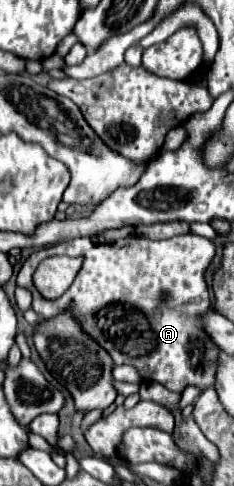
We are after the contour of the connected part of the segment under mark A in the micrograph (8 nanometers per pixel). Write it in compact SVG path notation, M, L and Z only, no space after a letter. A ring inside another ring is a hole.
M182 234L168 240L146 240L140 236L130 236L114 244L92 244L90 238L79 237L34 252L20 268L16 284L26 290L32 290L32 298L34 298L32 310L40 314L44 320L52 320L64 310L70 310L74 318L82 324L82 330L90 334L94 342L110 354L116 366L124 366L124 364L134 366L138 368L138 374L142 380L160 382L168 390L182 392L188 384L196 384L198 388L208 388L210 380L214 380L214 372L210 372L210 356L214 356L218 348L210 344L202 328L194 324L194 320L198 320L202 312L208 312L212 304L208 286L204 280L204 270L208 268L212 258L214 258L214 244L206 238L192 236L192 234ZM56 254L82 256L84 258L82 268L74 284L68 288L68 292L64 292L64 296L60 296L58 300L44 300L38 294L38 290L30 288L32 274L44 258L50 258ZM164 294L168 294L166 300L162 300Z

